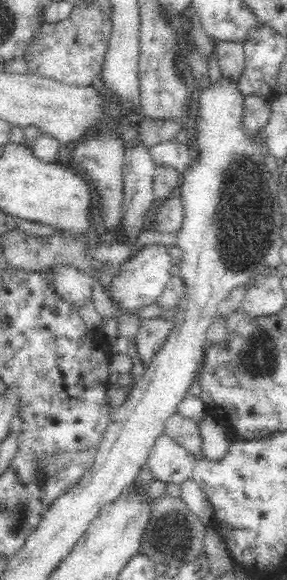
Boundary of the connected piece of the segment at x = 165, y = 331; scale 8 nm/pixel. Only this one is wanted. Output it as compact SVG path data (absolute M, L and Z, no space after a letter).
M158 316L141 319L135 339L143 364L146 364L146 366L150 364L153 356L162 348L175 326L175 318L169 320Z

